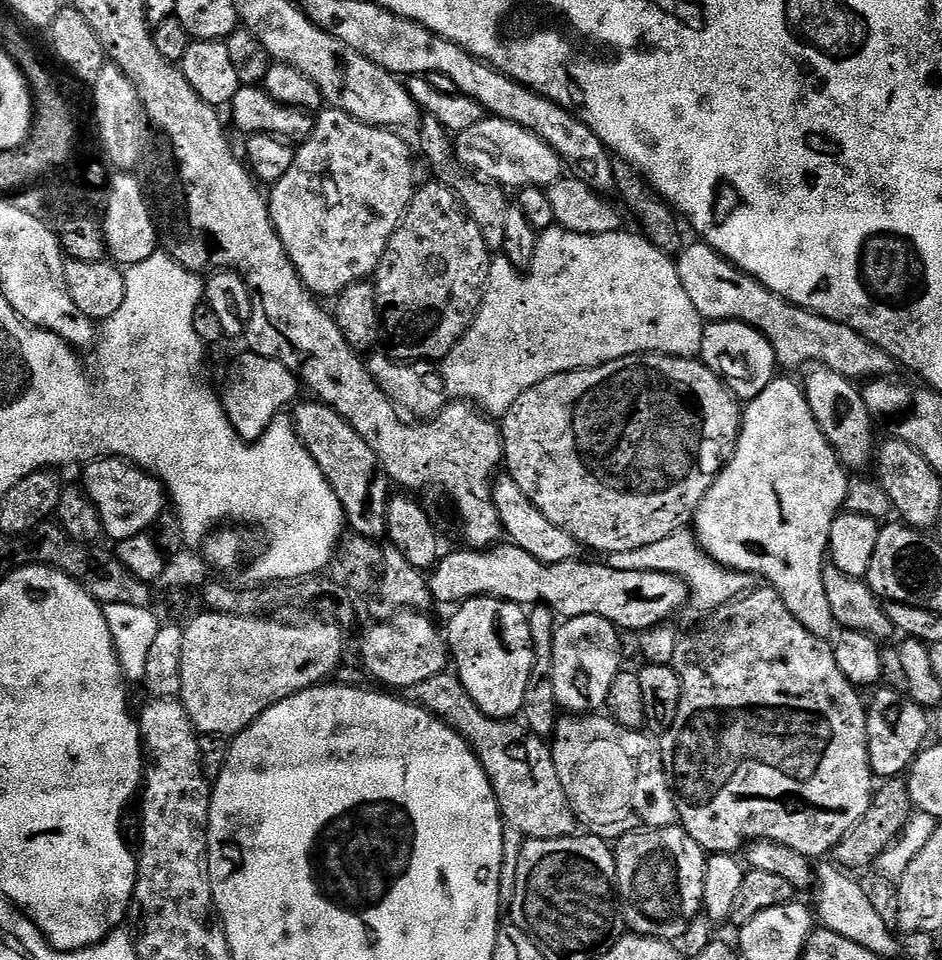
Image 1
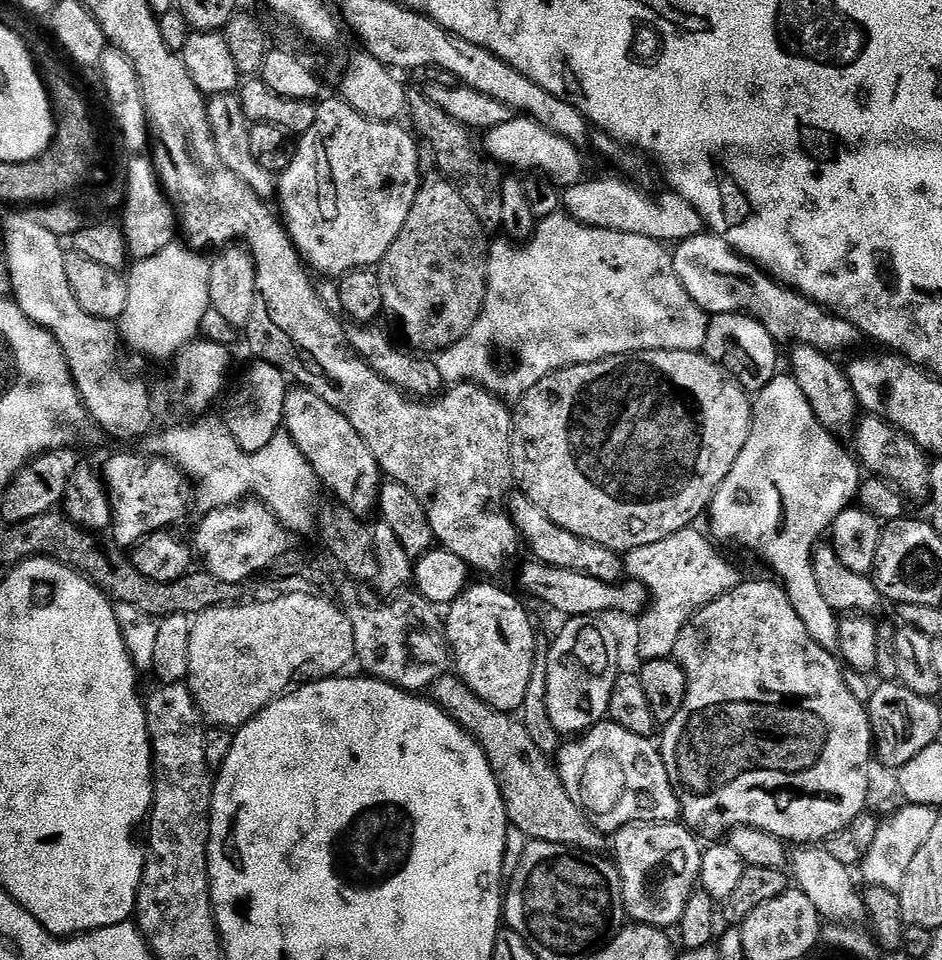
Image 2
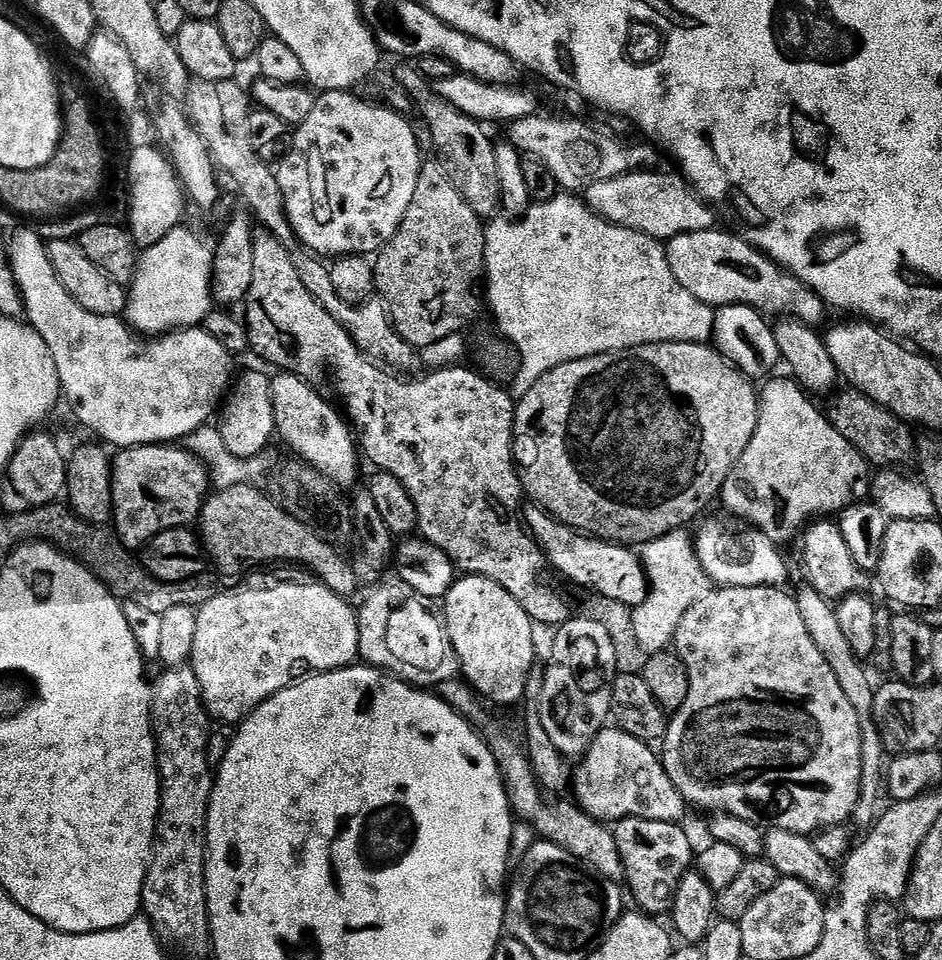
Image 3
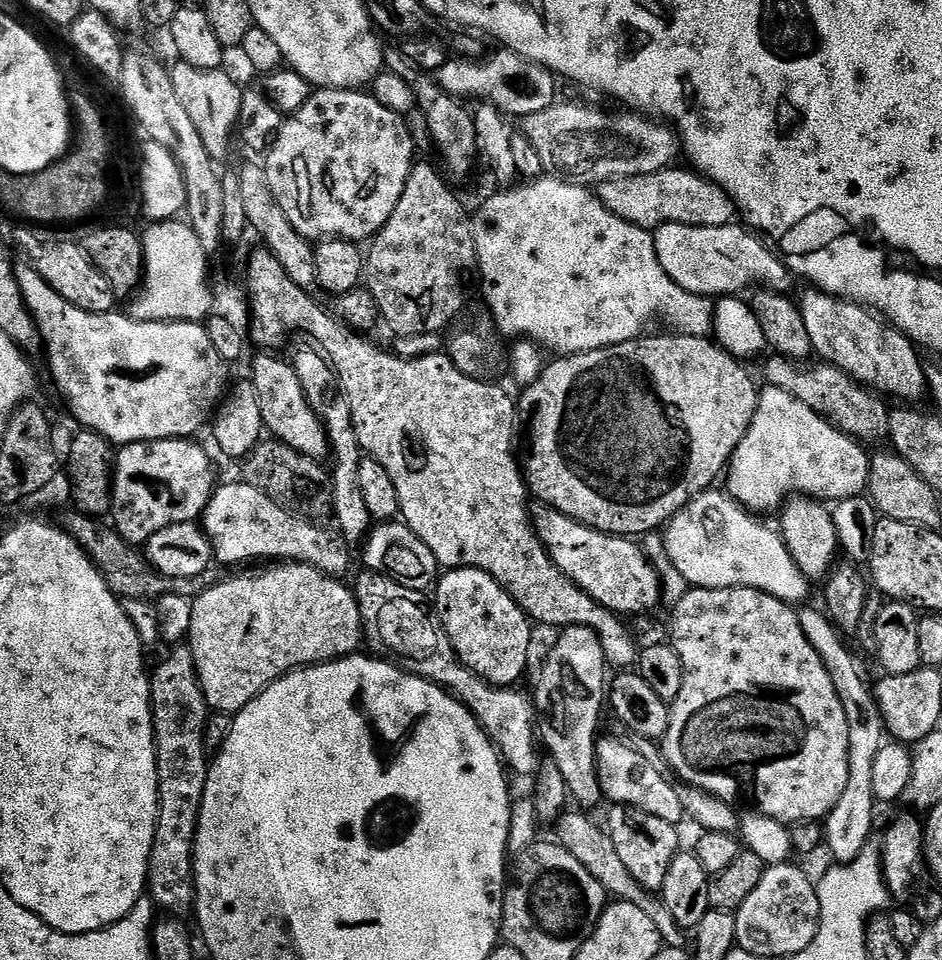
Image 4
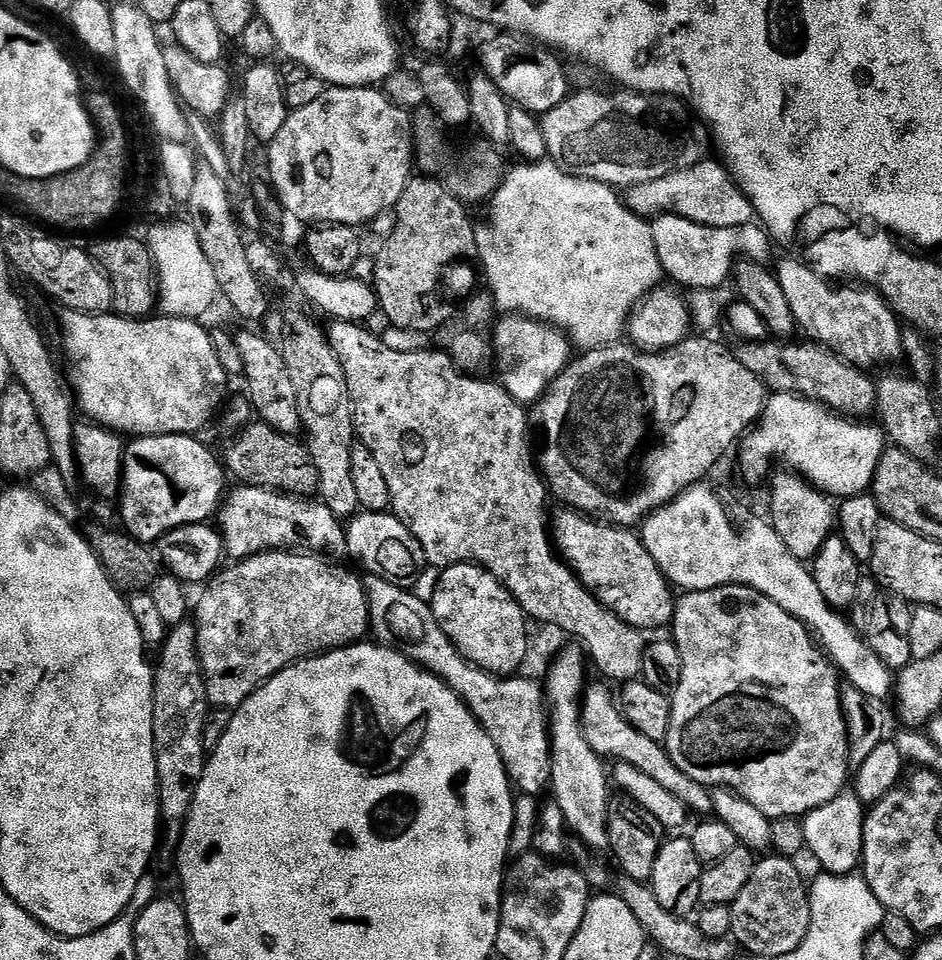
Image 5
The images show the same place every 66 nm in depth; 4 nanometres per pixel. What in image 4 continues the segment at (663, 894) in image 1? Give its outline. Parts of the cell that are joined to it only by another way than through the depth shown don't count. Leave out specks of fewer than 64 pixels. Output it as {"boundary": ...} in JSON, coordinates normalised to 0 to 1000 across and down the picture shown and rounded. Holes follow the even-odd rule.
{"boundary":[[[654,840],[645,850],[643,866],[652,877],[652,885],[656,885],[656,894],[669,906],[669,915],[677,919],[685,928],[696,931],[705,924],[707,906],[711,906],[711,898],[723,886],[722,871],[719,859],[703,856],[703,852],[694,852],[694,848],[686,848],[676,842]]]}

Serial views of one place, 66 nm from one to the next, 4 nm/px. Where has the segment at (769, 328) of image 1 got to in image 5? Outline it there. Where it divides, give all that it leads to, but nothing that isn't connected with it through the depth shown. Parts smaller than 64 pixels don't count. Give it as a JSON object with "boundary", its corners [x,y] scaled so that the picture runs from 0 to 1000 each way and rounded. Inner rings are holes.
{"boundary":[[[702,223],[690,234],[702,280],[708,286],[710,283],[720,295],[727,296],[730,302],[772,297],[783,269],[793,269],[799,273],[814,272],[817,247],[803,231],[787,238],[751,238],[728,227]]]}

